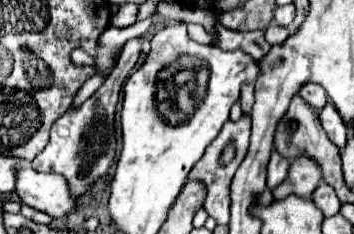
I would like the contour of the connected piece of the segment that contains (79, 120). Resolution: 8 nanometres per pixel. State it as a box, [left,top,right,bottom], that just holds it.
[31,38,143,198]

